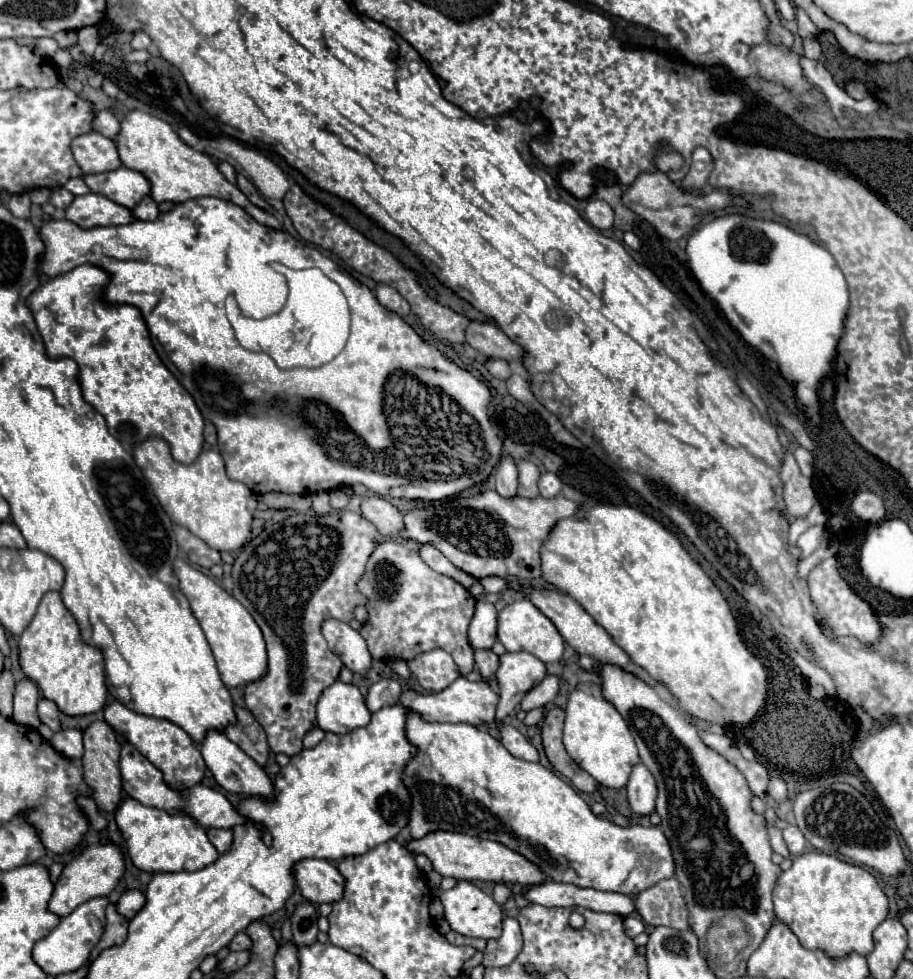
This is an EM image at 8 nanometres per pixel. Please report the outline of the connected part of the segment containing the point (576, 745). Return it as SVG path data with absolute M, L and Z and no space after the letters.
M580 683L570 693L564 713L564 747L568 755L572 755L572 759L580 763L580 767L584 767L584 771L588 771L600 785L610 789L626 787L630 771L640 757L628 723L616 707L604 699L602 687L598 683Z

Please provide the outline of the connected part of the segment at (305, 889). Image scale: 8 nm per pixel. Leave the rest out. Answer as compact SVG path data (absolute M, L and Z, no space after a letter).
M302 859L294 867L294 877L302 895L316 905L340 901L344 895L346 879L330 861Z

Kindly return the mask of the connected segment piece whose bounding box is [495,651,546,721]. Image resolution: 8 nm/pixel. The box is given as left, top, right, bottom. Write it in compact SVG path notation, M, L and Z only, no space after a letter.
M504 653L496 671L500 687L500 703L496 709L496 721L502 721L522 701L522 697L546 677L546 667L530 653Z

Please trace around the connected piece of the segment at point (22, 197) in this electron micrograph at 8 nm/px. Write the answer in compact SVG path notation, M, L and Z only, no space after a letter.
M27 193L15 194L8 201L8 208L14 217L29 219L31 201Z

